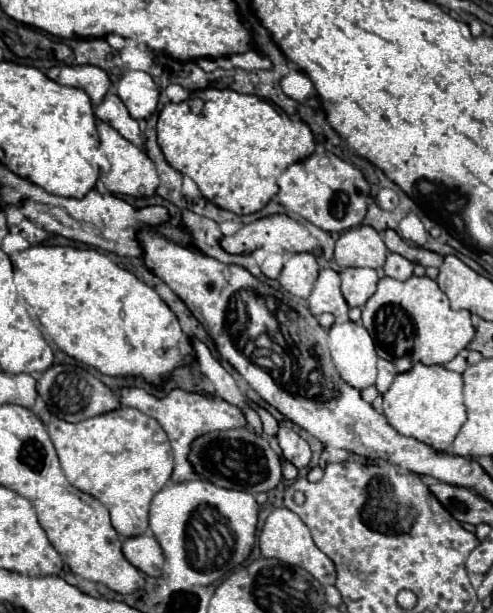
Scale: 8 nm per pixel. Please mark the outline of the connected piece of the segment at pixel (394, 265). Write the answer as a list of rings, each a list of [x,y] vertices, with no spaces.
[[[390,252],[388,260],[384,264],[384,274],[390,278],[396,278],[396,280],[408,280],[412,276],[412,268],[414,268],[414,264],[410,260],[406,260],[400,254]]]

